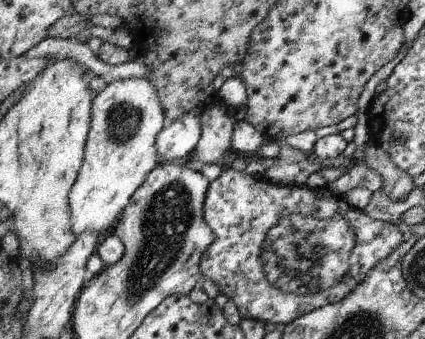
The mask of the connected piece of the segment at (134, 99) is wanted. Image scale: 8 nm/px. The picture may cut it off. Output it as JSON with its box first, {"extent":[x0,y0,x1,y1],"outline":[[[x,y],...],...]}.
{"extent":[71,78,167,236],"outline":[[[123,78],[110,82],[103,92],[97,94],[93,104],[93,126],[89,136],[88,154],[85,156],[84,167],[77,178],[77,184],[71,190],[71,226],[76,229],[77,236],[93,232],[105,234],[113,228],[119,214],[123,214],[125,206],[141,186],[147,174],[157,166],[156,139],[167,123],[165,111],[155,85],[148,78]]]}

